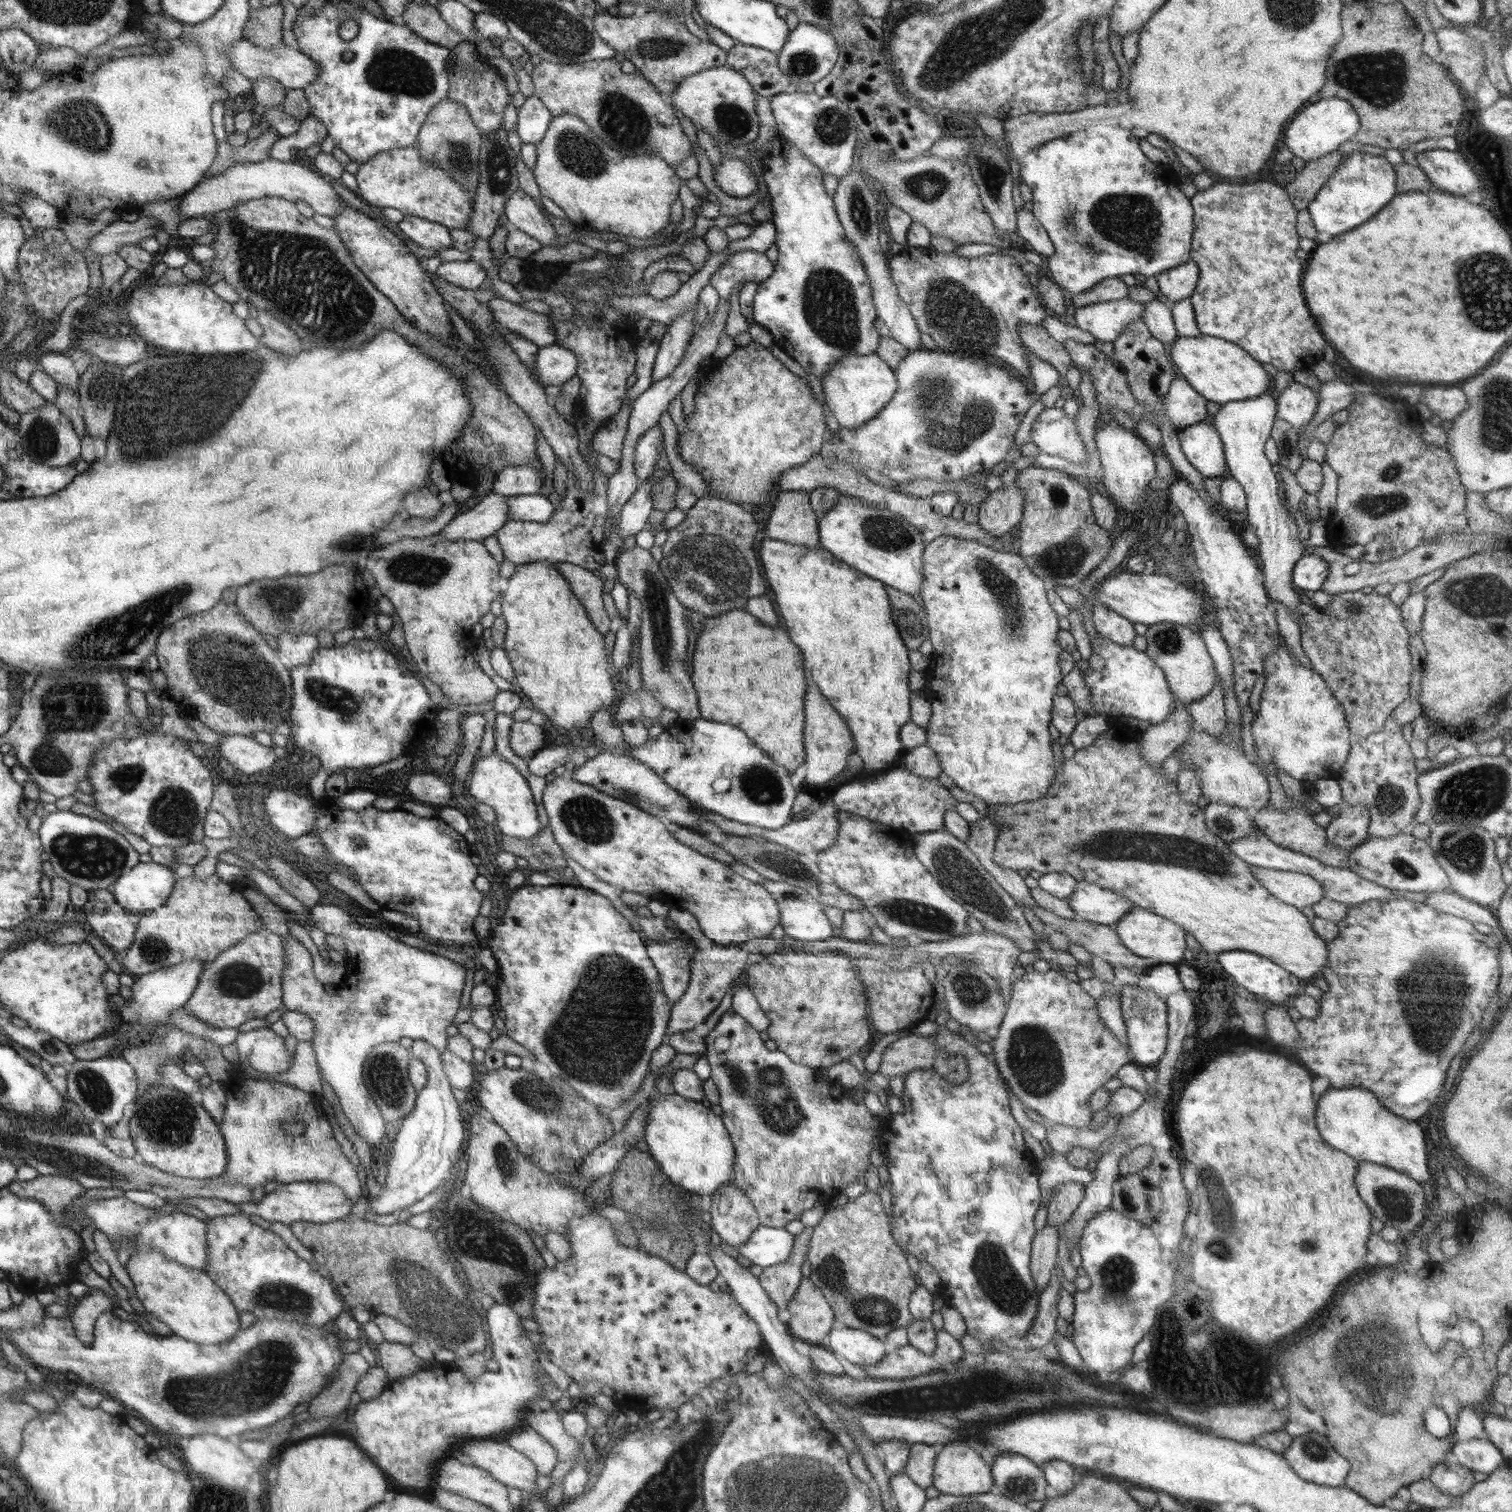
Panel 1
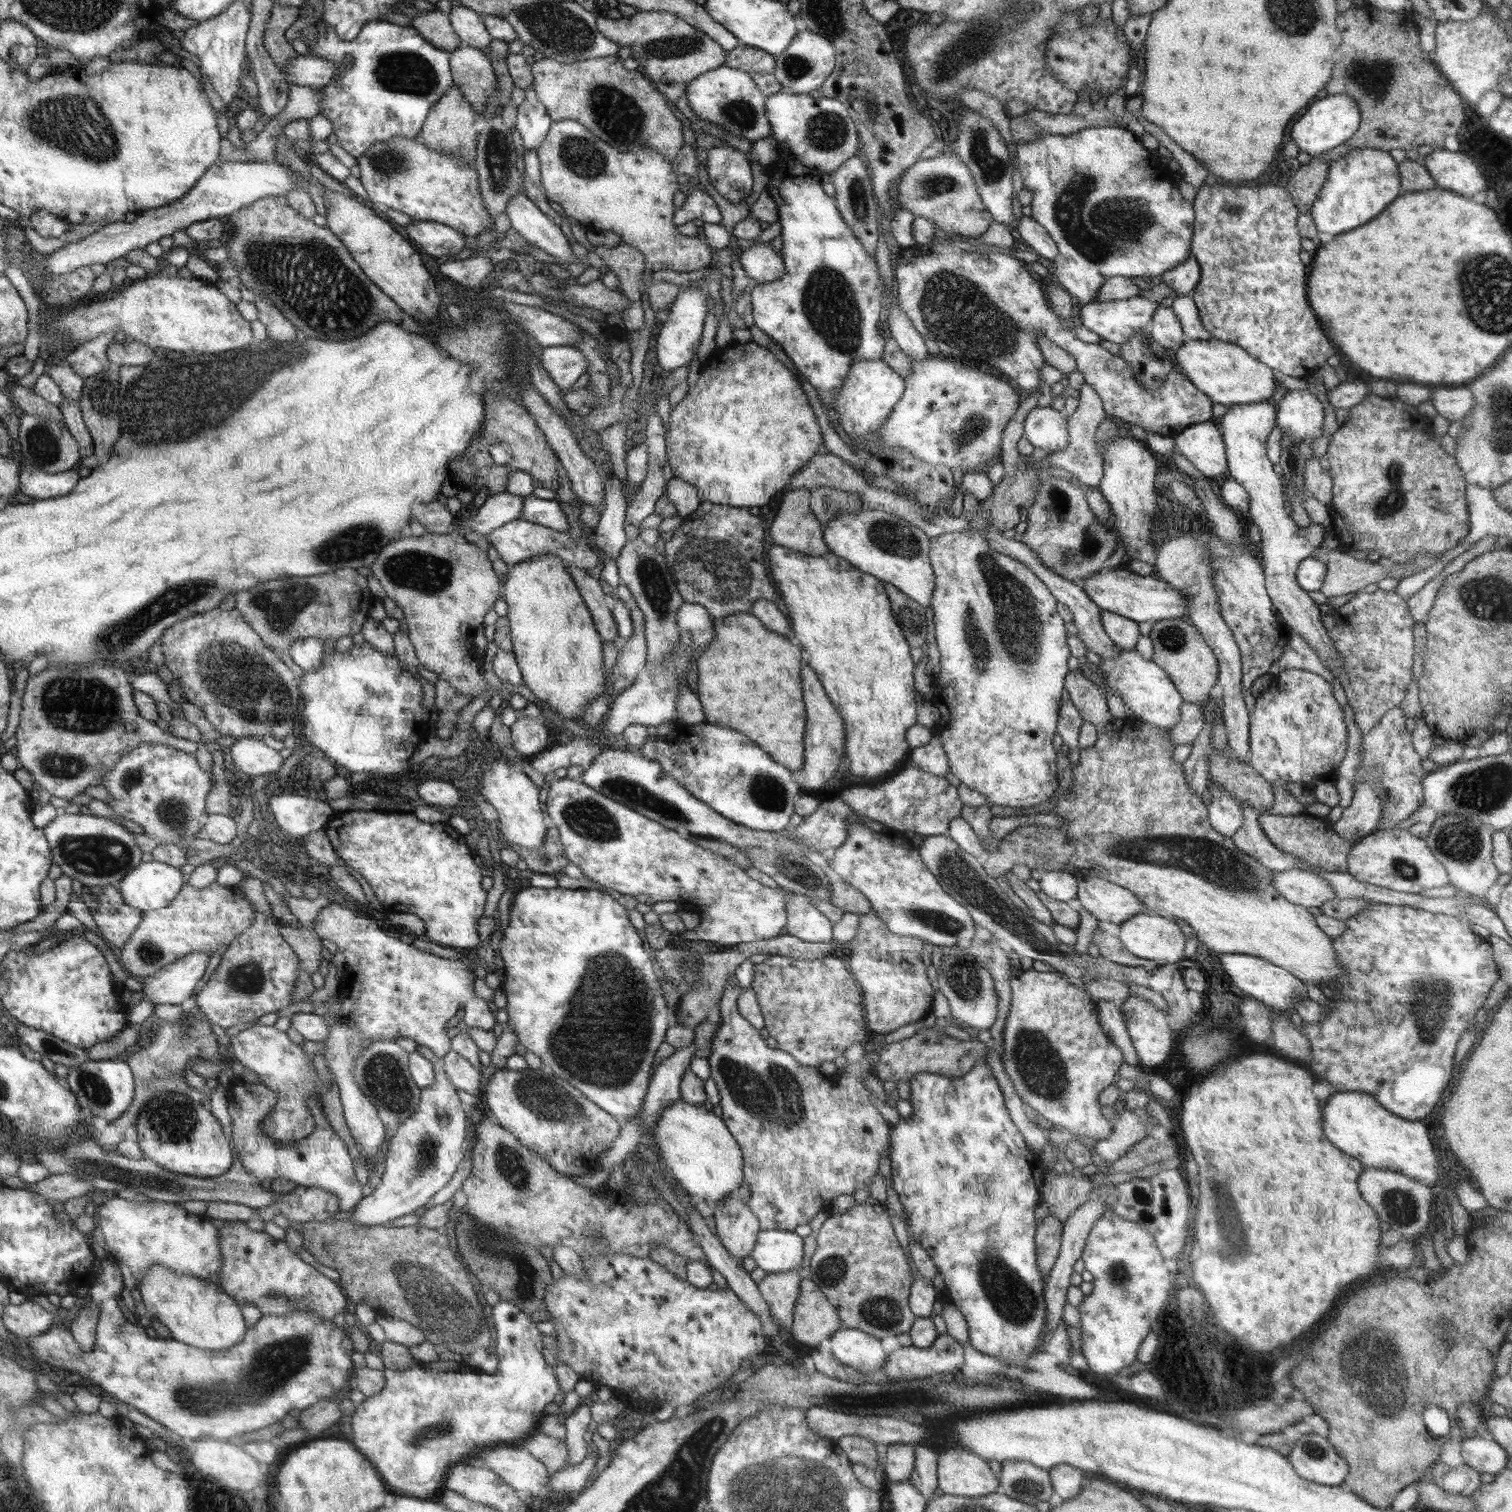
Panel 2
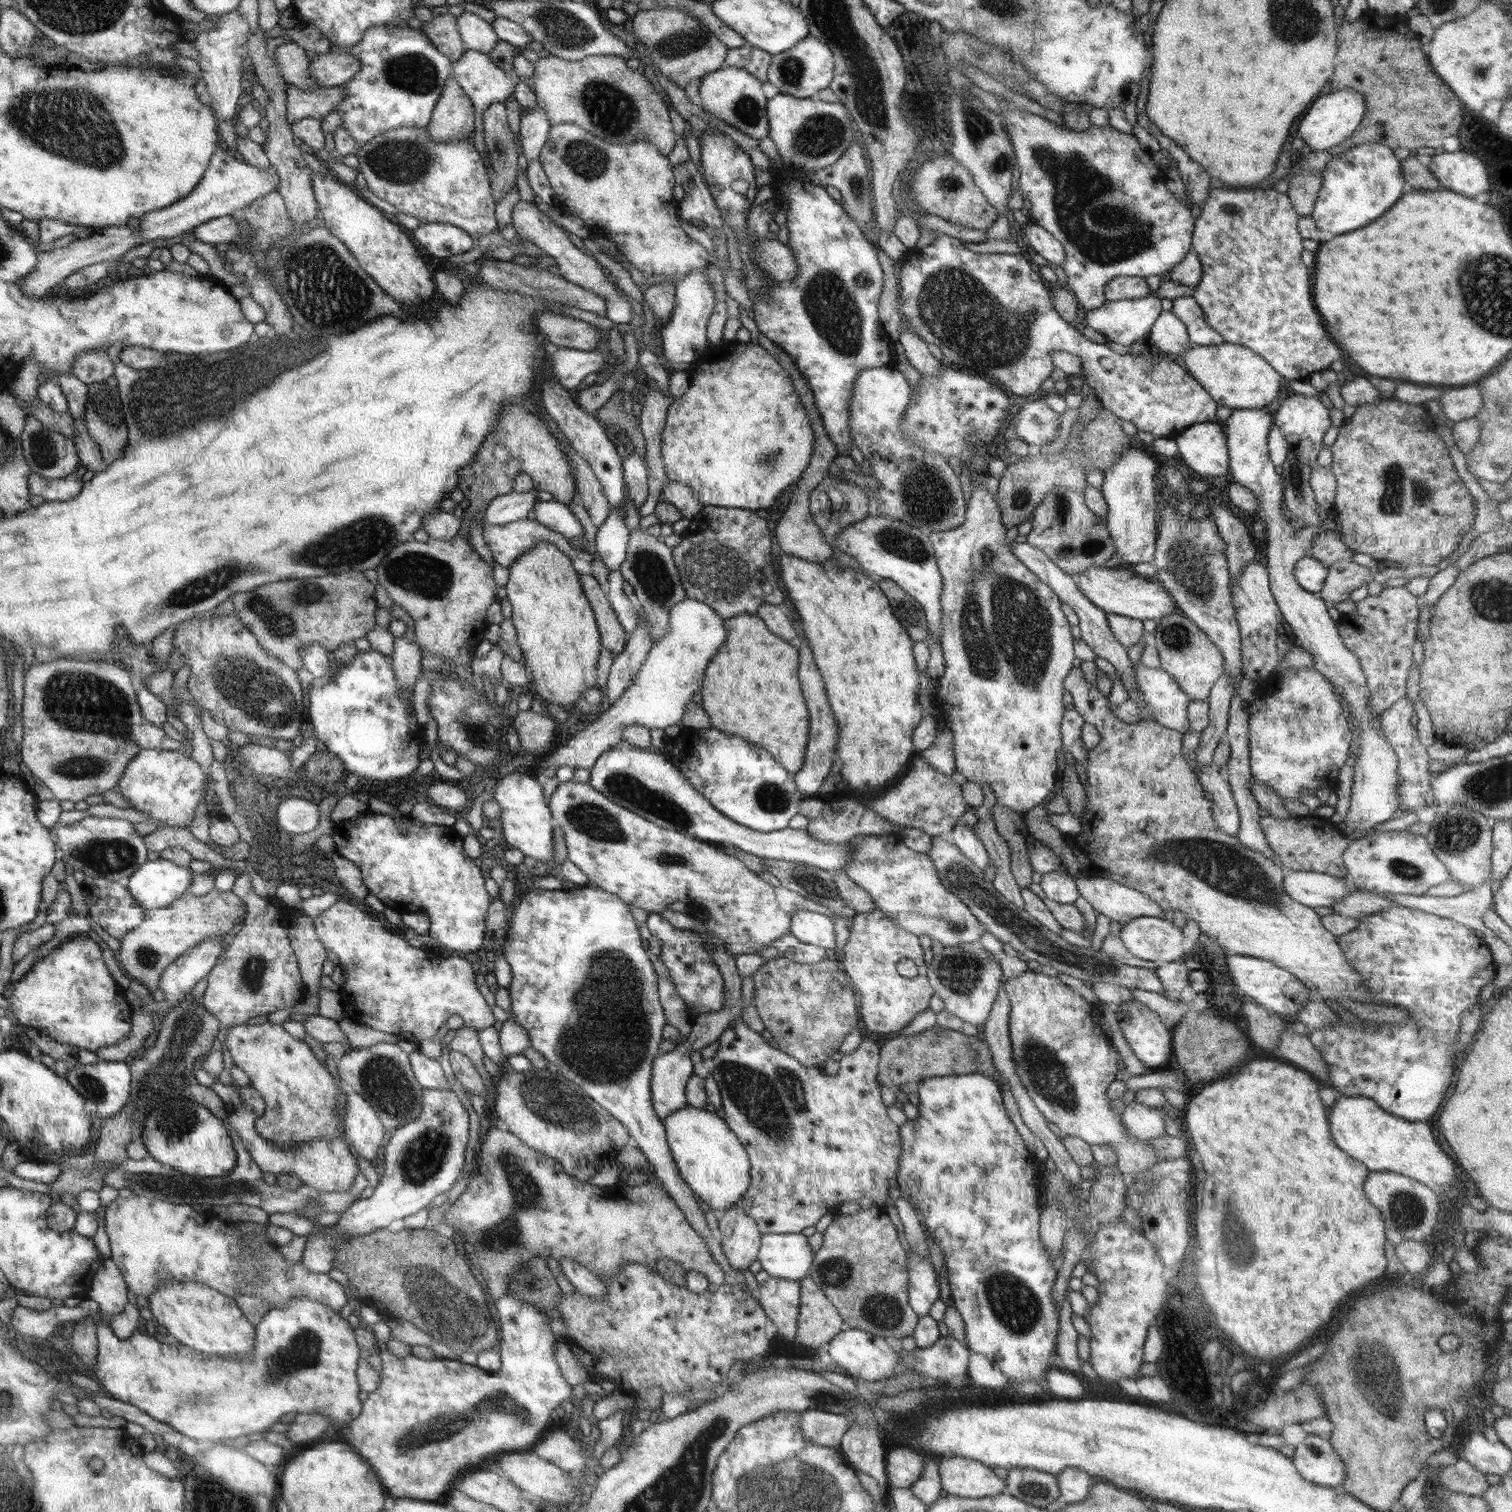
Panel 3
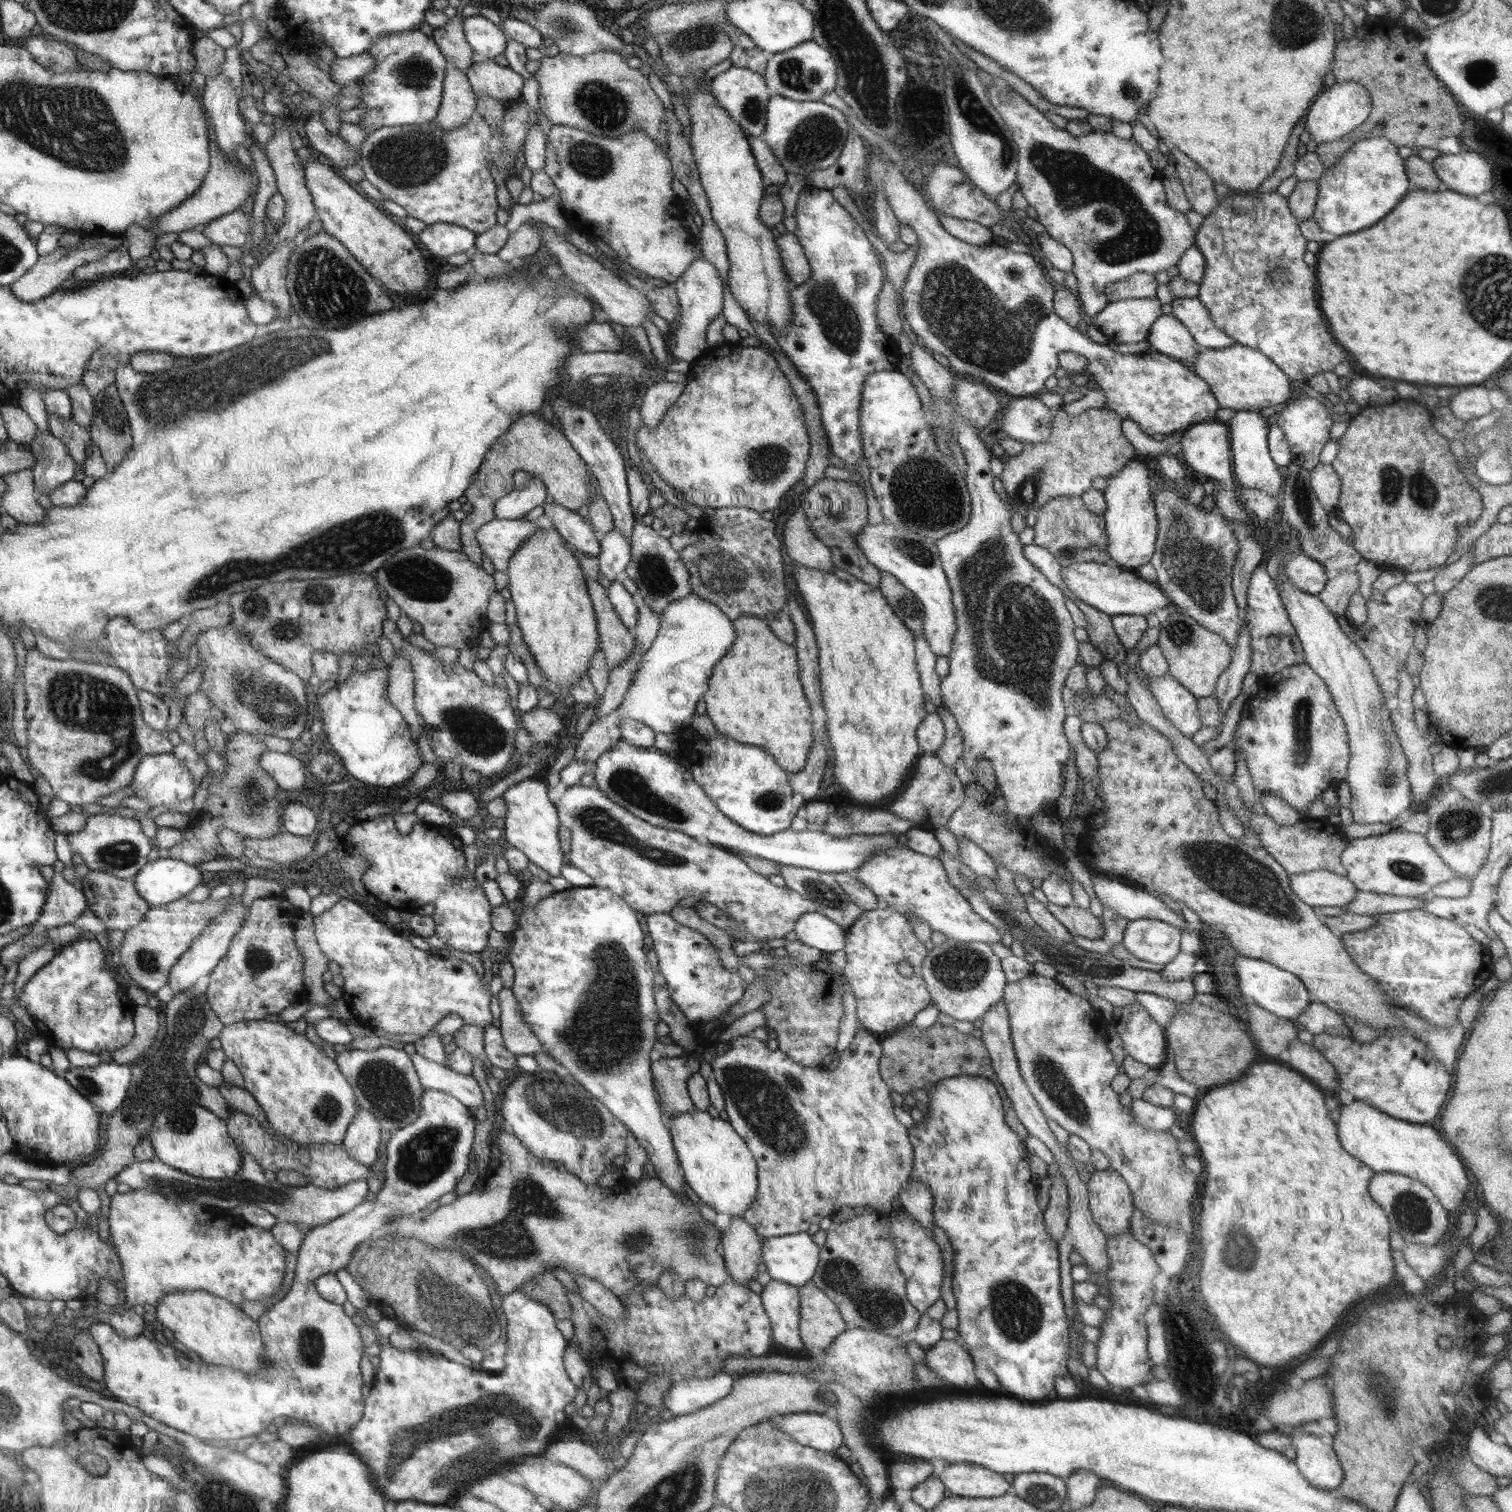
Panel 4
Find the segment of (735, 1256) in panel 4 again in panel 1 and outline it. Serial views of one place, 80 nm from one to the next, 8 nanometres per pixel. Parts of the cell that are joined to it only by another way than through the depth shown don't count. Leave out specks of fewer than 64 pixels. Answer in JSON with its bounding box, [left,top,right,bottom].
[711,1180,762,1249]

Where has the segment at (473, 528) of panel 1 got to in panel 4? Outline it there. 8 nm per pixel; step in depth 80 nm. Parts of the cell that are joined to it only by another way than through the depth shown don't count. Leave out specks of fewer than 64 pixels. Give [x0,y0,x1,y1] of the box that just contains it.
[495,476,546,520]

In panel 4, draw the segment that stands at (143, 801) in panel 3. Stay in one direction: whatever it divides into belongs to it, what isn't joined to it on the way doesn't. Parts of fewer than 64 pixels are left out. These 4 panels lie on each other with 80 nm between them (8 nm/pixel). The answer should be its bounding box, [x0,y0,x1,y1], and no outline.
[130,753,196,808]

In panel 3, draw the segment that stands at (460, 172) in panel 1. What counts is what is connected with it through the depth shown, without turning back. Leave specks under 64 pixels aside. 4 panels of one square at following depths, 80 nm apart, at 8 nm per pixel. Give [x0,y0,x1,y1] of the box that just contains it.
[426,76,475,142]

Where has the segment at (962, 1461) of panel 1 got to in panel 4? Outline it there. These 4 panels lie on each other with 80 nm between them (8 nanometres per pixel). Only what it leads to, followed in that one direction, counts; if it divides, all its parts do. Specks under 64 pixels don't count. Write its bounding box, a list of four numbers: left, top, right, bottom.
[939,1463,1011,1498]

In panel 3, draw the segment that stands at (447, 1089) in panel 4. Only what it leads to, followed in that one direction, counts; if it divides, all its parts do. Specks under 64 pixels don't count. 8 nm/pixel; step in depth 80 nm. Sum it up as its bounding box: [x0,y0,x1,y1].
[409,1051,452,1090]

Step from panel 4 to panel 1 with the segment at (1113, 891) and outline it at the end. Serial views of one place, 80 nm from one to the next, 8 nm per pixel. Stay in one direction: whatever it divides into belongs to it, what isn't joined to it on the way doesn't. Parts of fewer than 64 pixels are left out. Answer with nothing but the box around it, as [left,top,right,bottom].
[1068,882,1133,926]

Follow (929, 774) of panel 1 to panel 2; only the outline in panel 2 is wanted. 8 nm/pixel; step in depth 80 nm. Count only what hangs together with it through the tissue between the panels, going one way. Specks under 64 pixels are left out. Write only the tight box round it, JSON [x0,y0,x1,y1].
[908,734,950,777]

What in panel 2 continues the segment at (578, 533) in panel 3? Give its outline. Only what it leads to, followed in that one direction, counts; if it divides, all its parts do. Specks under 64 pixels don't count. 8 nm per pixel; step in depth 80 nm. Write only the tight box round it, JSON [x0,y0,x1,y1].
[521,495,570,531]

